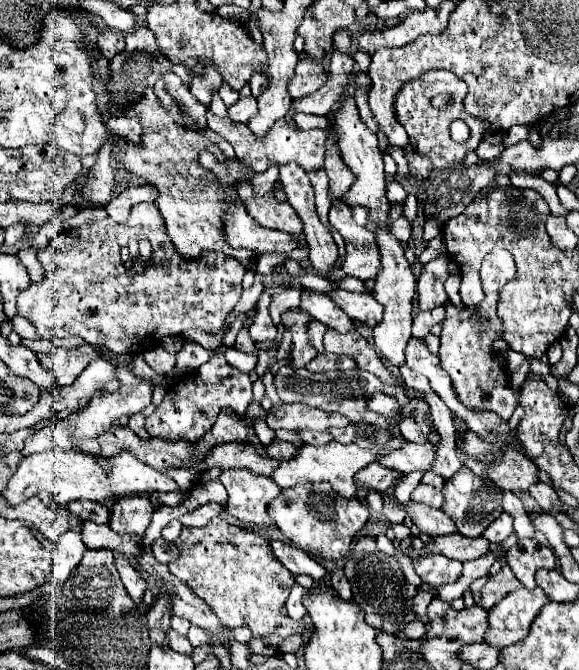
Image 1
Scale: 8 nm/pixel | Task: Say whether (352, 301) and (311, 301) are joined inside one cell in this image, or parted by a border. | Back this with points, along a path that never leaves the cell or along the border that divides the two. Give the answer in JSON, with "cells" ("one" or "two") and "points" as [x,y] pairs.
{"cells":"two","points":[[329,293],[329,296],[332,297],[332,299],[336,301],[338,305],[340,305],[340,307],[346,312],[346,315],[349,315],[354,320]]}

